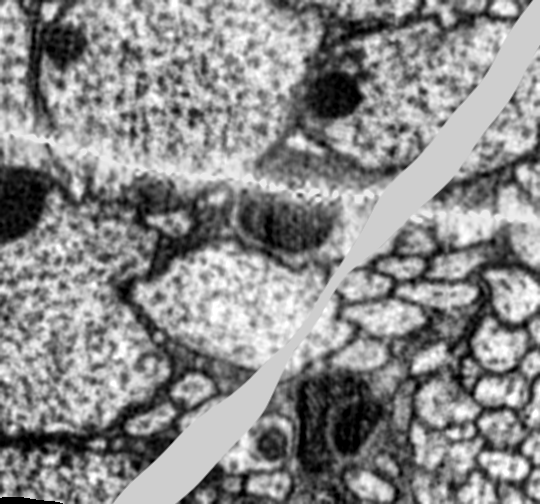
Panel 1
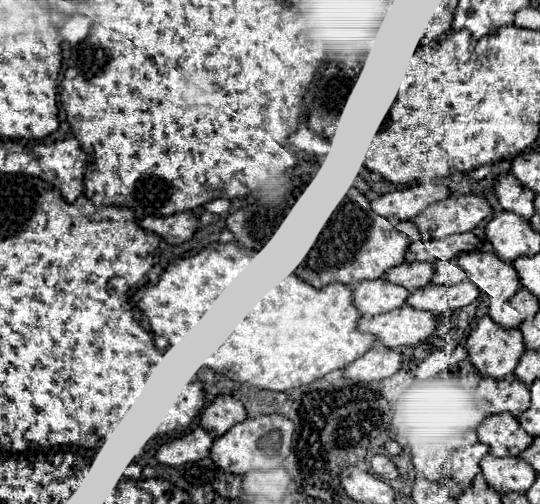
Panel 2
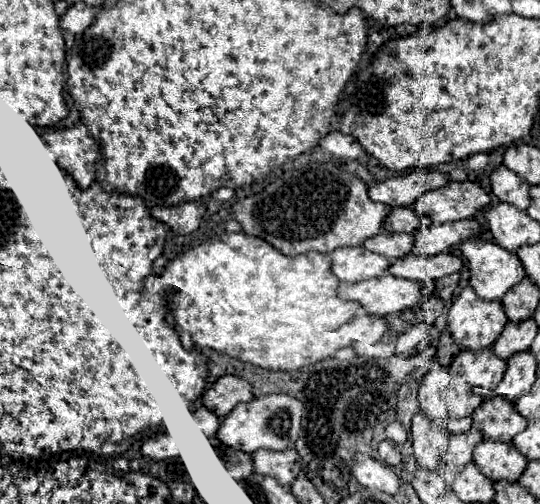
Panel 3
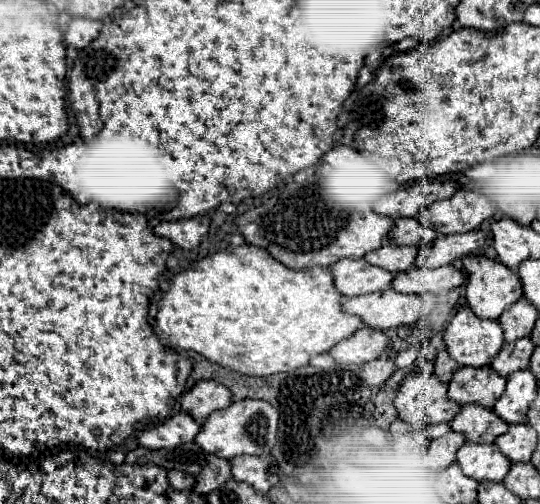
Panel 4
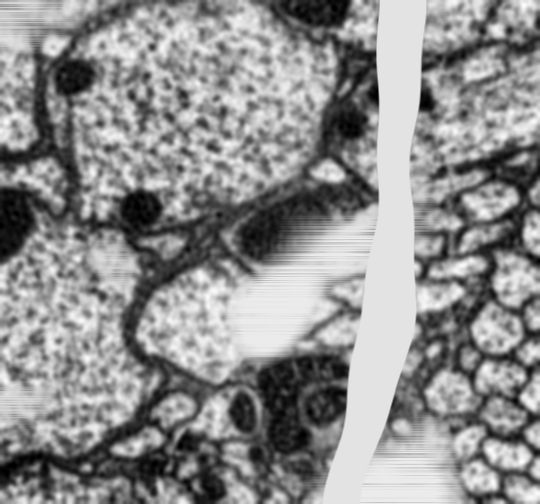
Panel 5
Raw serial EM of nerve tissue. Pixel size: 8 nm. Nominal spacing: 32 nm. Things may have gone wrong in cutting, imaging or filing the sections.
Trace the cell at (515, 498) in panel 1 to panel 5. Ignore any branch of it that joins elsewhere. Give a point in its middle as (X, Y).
(519, 491)

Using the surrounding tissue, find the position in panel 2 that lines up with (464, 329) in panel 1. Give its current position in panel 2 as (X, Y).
(461, 330)

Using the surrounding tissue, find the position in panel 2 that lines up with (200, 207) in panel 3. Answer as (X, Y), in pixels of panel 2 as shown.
(197, 219)

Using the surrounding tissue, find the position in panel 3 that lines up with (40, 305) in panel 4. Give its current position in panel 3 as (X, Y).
(43, 316)

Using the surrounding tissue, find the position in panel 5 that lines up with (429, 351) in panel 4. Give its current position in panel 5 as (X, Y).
(455, 340)

